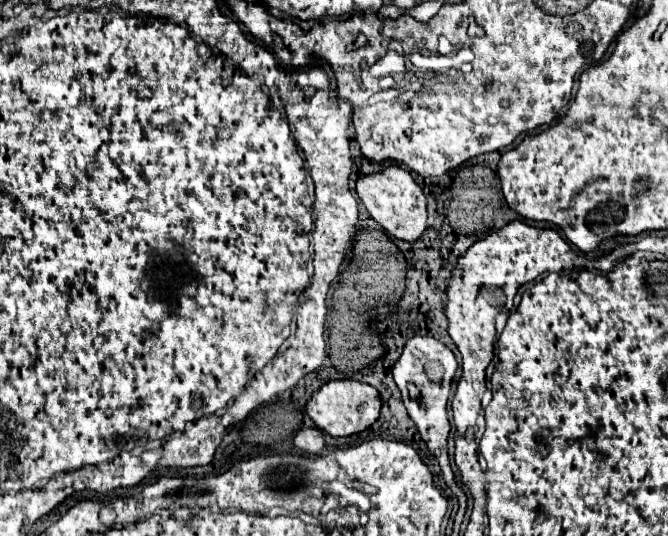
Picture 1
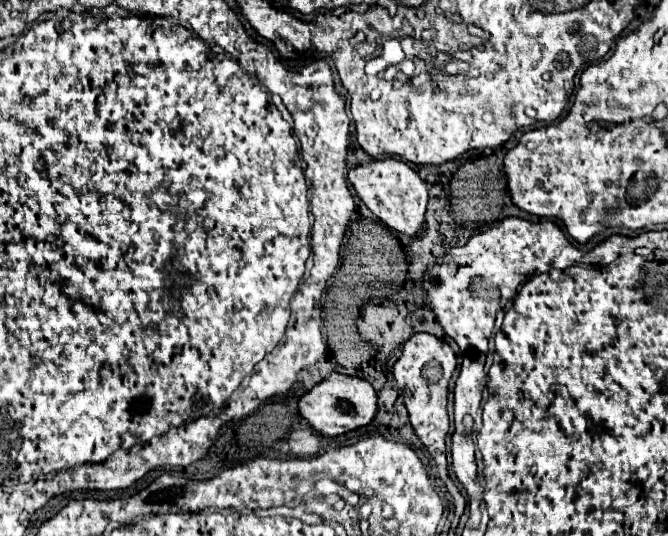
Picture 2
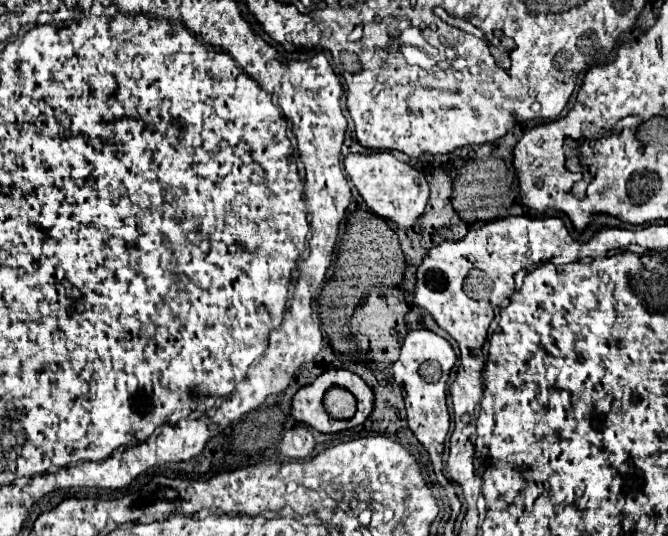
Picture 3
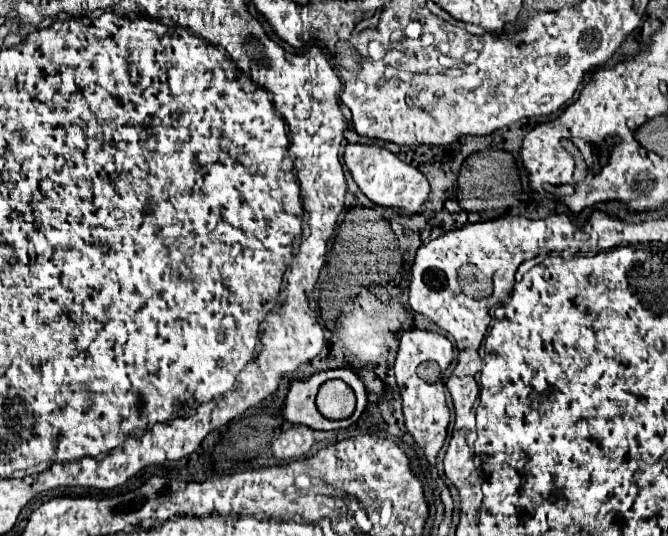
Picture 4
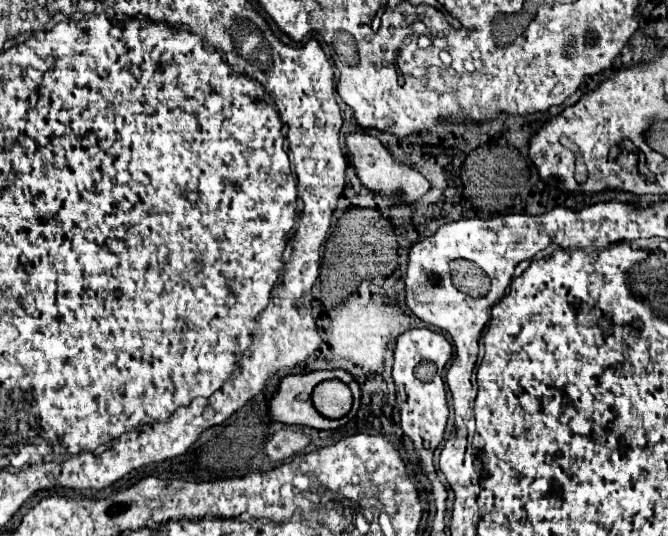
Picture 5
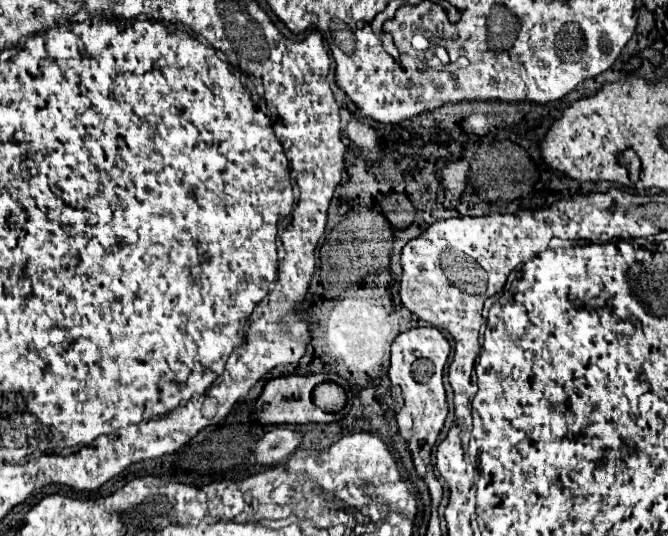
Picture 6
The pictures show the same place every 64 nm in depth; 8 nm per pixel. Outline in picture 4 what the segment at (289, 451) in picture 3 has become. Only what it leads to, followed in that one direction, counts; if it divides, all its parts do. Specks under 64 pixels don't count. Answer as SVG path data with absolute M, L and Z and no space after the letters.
M292 426L272 442L272 454L280 460L300 458L304 456L314 444L312 430L308 426Z

